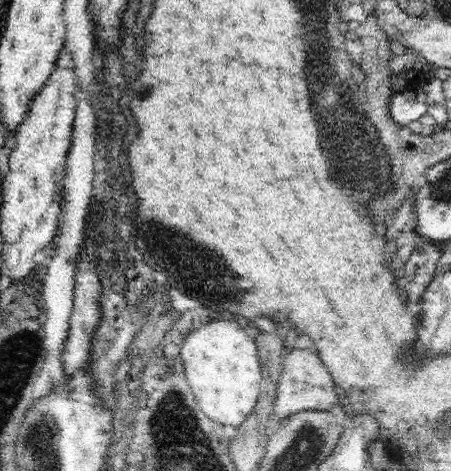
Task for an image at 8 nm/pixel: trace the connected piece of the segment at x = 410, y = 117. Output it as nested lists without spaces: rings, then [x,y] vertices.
[[[422,88],[394,94],[390,101],[390,115],[399,126],[406,126],[427,114],[428,103]]]

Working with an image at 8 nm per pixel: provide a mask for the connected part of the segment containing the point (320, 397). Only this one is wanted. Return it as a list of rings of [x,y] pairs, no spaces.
[[[293,348],[289,354],[282,355],[281,360],[281,372],[278,374],[276,384],[276,400],[272,406],[273,424],[303,410],[330,410],[334,404],[338,404],[334,379],[315,349]]]

